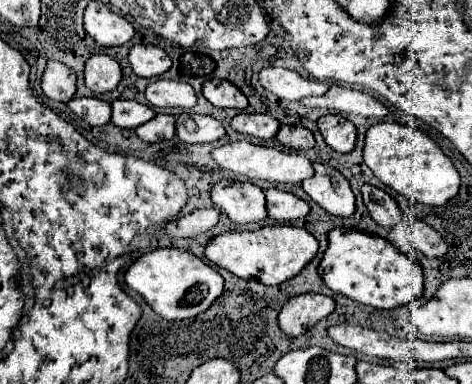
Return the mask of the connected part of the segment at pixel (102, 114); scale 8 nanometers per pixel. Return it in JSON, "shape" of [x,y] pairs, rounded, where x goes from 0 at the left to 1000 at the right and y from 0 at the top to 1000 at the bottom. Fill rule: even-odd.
{"shape":[[[155,253],[142,273],[189,326],[222,326],[235,310],[235,273],[201,253]]]}

